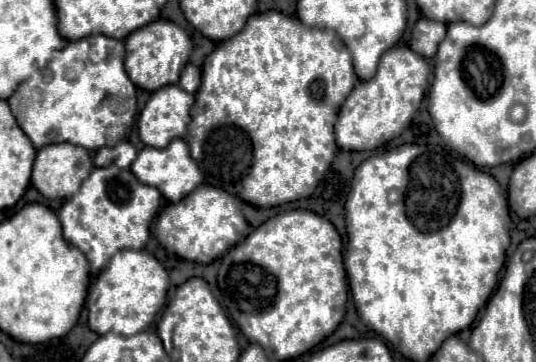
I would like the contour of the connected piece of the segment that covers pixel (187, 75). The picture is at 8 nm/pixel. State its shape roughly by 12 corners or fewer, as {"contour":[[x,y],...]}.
{"contour":[[187,63],[179,87],[195,93],[201,83],[201,69]]}

